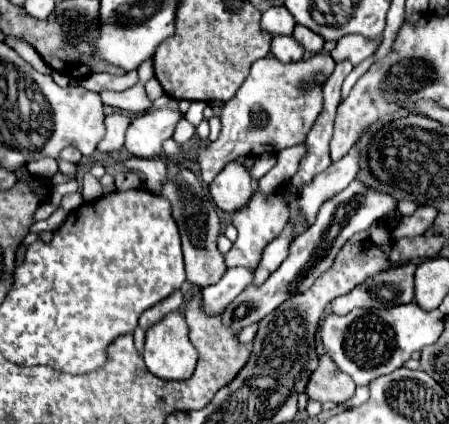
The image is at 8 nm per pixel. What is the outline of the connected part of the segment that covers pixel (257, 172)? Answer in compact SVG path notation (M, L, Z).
M272 154L258 156L258 158L256 158L256 164L254 164L252 170L250 170L250 176L252 176L254 180L262 178L270 168L274 168L274 164L276 164L276 156L272 156Z

